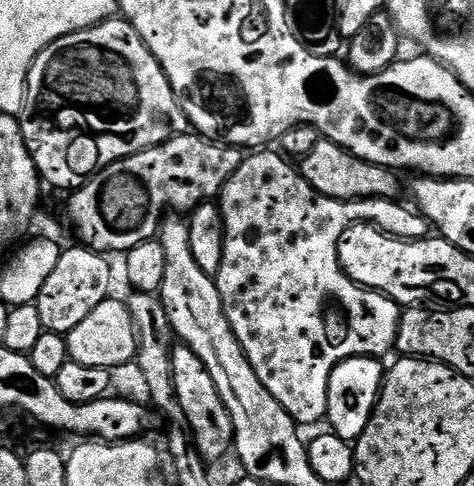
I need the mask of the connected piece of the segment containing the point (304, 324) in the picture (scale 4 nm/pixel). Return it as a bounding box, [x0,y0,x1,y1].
[217,150,429,426]

